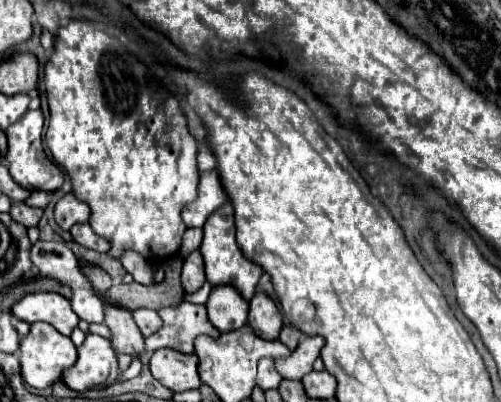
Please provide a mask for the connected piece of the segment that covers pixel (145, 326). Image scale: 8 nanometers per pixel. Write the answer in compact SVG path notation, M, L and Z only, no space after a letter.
M138 309L132 313L134 315L134 321L138 325L138 329L142 331L144 337L150 337L154 331L160 329L162 325L162 319L158 315L158 311L152 311L152 309Z

